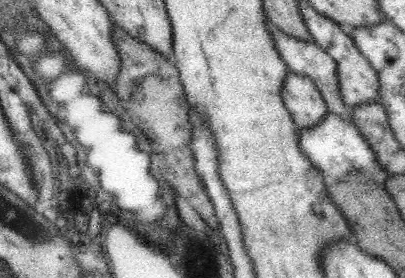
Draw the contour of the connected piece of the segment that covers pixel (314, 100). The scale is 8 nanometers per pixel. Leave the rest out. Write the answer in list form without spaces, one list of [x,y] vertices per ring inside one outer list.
[[[287,70],[279,90],[282,104],[298,128],[311,128],[327,114],[319,90],[308,76]]]

